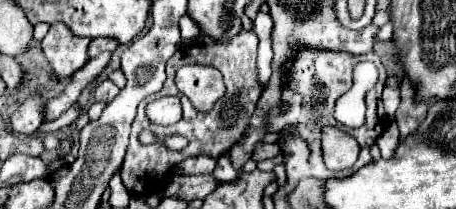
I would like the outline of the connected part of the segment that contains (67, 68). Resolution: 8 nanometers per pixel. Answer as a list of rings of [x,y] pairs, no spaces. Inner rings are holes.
[[[57,22],[49,28],[41,46],[53,70],[59,76],[71,76],[77,70],[81,70],[81,66],[85,66],[85,62],[89,60],[87,56],[89,42],[91,42],[89,38],[75,36],[63,22]]]

